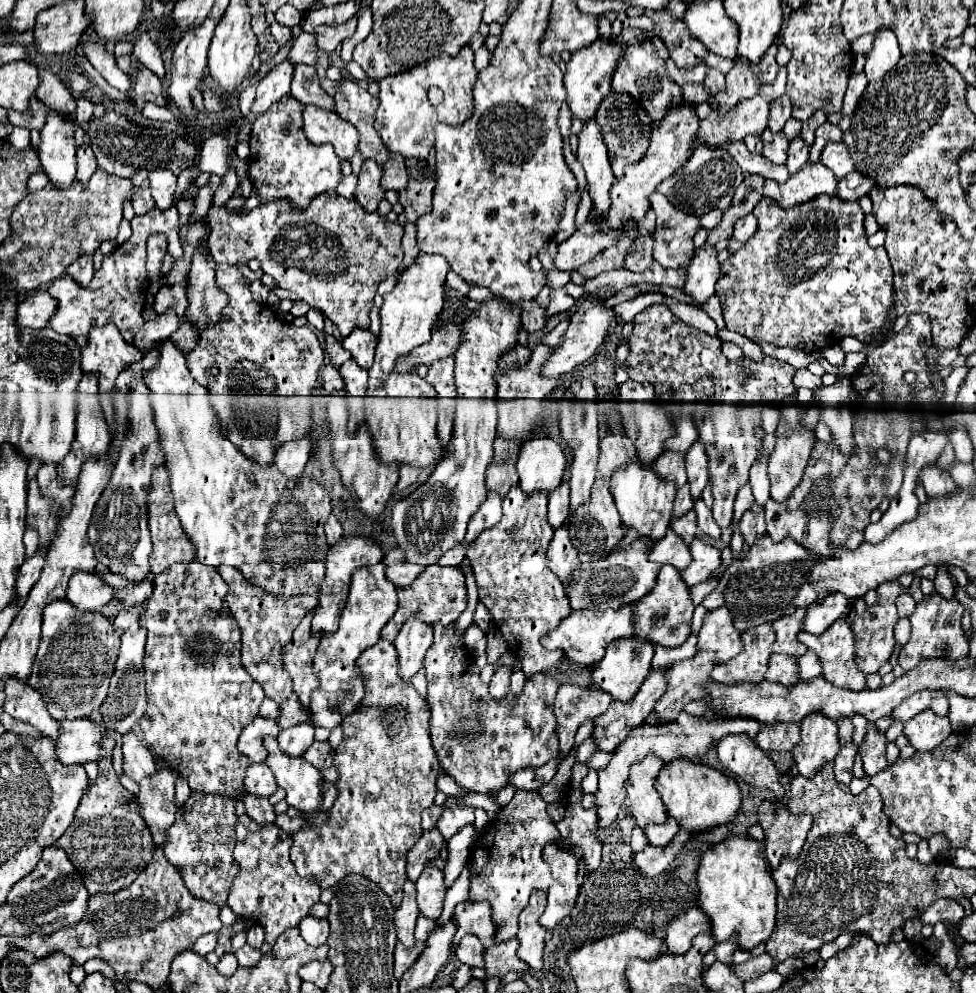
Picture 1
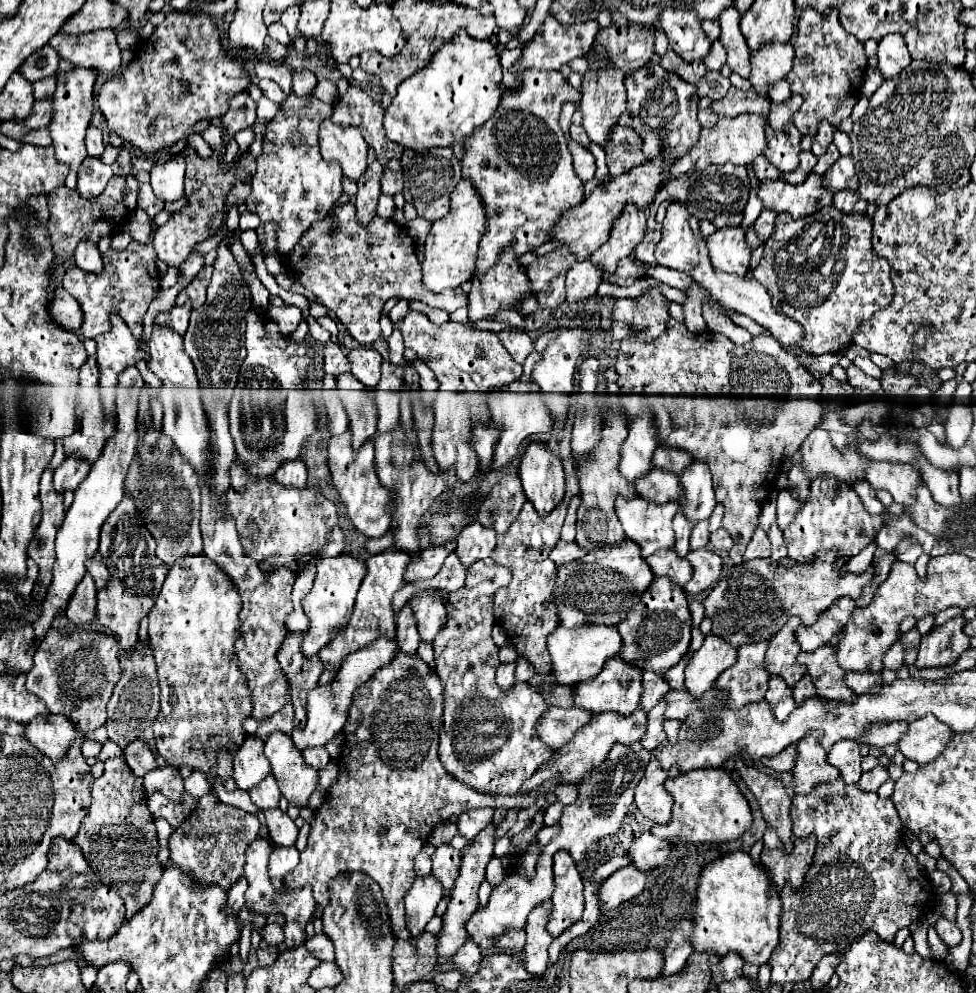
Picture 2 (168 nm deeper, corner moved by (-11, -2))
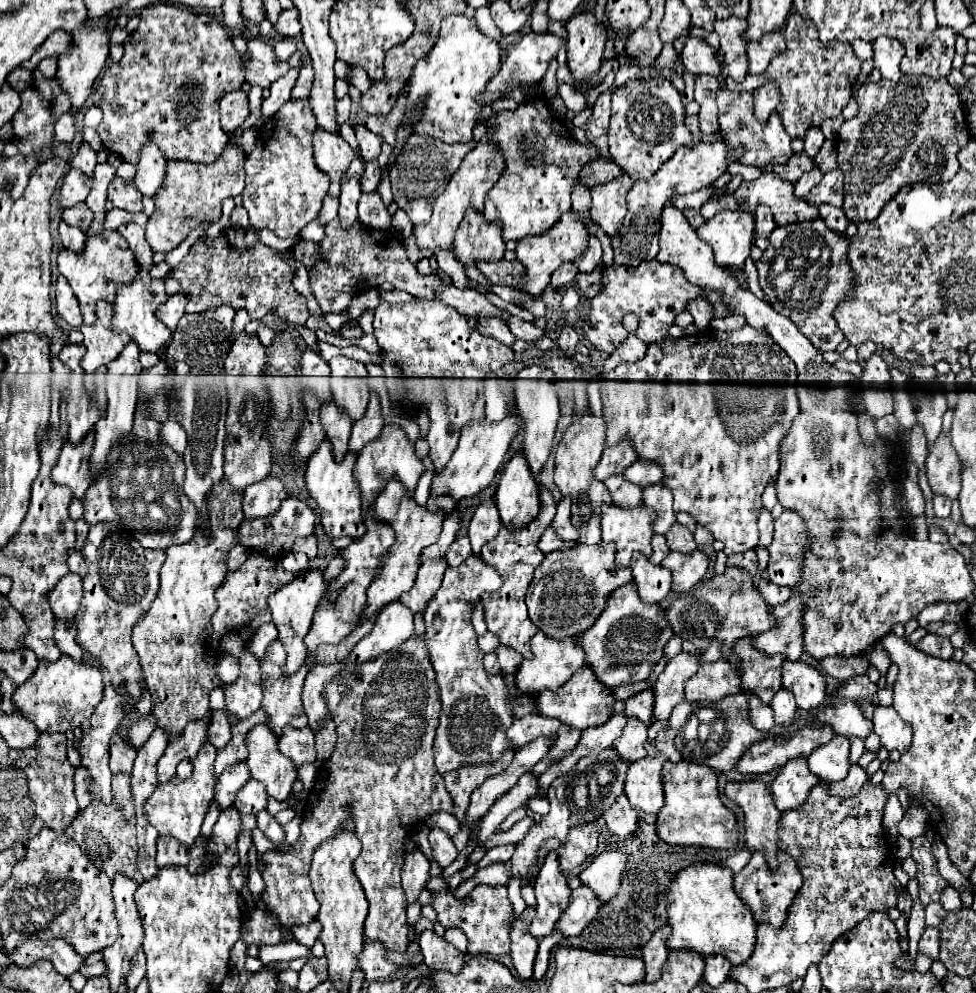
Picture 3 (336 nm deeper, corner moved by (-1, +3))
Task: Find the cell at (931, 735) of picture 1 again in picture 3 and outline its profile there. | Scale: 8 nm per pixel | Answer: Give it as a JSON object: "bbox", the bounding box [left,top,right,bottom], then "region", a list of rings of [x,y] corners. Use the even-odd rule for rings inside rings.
{"bbox":[873,705,911,751],"region":[[[875,705],[873,713],[873,725],[875,733],[881,739],[881,745],[885,749],[897,749],[897,751],[907,751],[911,745],[911,727],[897,715],[893,707],[883,707]]]}

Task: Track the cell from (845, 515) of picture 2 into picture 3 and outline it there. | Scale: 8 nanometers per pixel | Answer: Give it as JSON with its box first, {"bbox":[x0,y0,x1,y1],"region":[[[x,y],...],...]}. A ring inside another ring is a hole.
{"bbox":[769,509,807,587],"region":[[[793,509],[775,519],[775,535],[769,549],[769,579],[775,585],[793,587],[803,573],[803,549],[807,549],[807,521]]]}

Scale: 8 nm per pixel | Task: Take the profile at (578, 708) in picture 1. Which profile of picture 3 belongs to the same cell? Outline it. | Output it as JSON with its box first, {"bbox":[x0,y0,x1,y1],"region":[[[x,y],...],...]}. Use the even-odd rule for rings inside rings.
{"bbox":[507,713,561,747],"region":[[[531,713],[521,719],[515,719],[511,729],[507,731],[507,737],[515,747],[523,747],[525,743],[533,741],[535,737],[555,739],[559,727],[561,727],[559,721],[555,721],[553,717],[539,717],[539,713]]]}

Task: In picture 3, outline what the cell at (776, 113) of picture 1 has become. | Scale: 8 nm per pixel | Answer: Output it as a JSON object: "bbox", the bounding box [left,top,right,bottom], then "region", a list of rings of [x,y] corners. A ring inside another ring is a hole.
{"bbox":[753,83,781,121],"region":[[[765,83],[753,91],[755,95],[755,117],[757,121],[767,121],[767,117],[777,109],[781,101],[779,87],[775,83]]]}

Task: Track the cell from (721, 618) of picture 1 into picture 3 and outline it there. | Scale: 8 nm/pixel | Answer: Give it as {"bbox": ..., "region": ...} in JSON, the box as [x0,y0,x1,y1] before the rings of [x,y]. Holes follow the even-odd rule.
{"bbox":[653,653,701,719],"region":[[[679,653],[669,659],[665,671],[655,681],[653,719],[669,719],[673,707],[683,701],[683,685],[701,665],[701,653]]]}

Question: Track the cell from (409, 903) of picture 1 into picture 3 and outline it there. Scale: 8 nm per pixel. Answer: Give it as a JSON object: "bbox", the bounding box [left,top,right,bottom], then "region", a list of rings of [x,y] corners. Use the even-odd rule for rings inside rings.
{"bbox":[403,851,429,905],"region":[[[415,851],[415,853],[409,853],[405,857],[405,865],[403,865],[403,891],[405,891],[405,901],[407,905],[415,903],[419,893],[423,891],[425,883],[429,881],[429,859],[421,853],[421,851]]]}

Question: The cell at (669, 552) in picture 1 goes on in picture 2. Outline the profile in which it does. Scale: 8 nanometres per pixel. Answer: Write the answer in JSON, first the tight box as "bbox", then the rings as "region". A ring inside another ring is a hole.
{"bbox":[645,548,693,588],"region":[[[673,548],[657,550],[649,558],[645,558],[645,562],[651,566],[655,576],[669,578],[671,584],[677,588],[683,588],[693,576],[693,568],[689,566],[689,562],[685,562],[685,558],[677,558],[677,554],[673,554]]]}

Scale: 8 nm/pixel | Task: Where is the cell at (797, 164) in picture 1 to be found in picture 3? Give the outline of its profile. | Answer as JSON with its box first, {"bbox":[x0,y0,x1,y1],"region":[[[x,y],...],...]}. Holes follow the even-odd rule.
{"bbox":[775,153,815,183],"region":[[[793,153],[791,159],[785,163],[785,165],[775,165],[775,173],[785,179],[785,181],[791,181],[795,183],[805,171],[811,171],[815,167],[813,159],[809,159],[805,153]]]}

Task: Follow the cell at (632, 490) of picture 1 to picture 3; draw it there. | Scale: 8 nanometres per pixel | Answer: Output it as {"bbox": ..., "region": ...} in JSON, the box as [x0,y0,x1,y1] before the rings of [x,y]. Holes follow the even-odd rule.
{"bbox":[601,505,655,567],"region":[[[617,505],[603,507],[601,521],[601,537],[603,543],[613,541],[617,545],[615,563],[619,567],[629,565],[633,551],[641,551],[643,555],[651,555],[651,521],[655,519],[655,511],[645,505],[635,509],[619,509]]]}

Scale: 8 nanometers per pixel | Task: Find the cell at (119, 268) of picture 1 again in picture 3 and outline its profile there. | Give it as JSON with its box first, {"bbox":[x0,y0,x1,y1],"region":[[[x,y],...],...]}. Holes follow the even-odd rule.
{"bbox":[57,231,139,325],"region":[[[103,231],[101,235],[87,237],[85,251],[79,255],[63,249],[57,259],[57,269],[69,281],[75,297],[79,299],[85,325],[95,323],[95,303],[97,301],[105,299],[107,303],[113,303],[117,297],[117,287],[129,285],[139,273],[135,255],[131,253],[127,241],[117,231]]]}

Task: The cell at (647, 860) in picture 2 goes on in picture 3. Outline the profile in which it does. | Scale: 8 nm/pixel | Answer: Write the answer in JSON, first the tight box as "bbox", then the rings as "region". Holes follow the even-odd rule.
{"bbox":[579,849,629,903],"region":[[[605,849],[601,855],[593,859],[589,867],[585,867],[579,877],[583,885],[589,885],[601,903],[607,903],[621,887],[625,865],[629,863],[629,855],[619,849]]]}

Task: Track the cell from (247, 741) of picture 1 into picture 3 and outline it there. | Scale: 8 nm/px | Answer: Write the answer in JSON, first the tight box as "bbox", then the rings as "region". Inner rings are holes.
{"bbox":[215,761,251,809],"region":[[[239,761],[235,765],[229,765],[215,787],[215,801],[221,805],[221,809],[227,809],[233,805],[237,791],[251,779],[251,773],[247,773],[247,763]]]}

